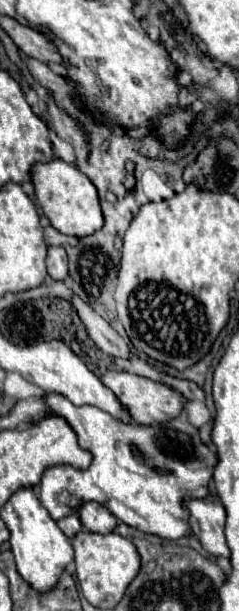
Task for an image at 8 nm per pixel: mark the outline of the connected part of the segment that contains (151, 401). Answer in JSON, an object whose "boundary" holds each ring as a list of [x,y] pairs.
{"boundary":[[[107,371],[101,377],[101,381],[119,397],[119,401],[129,411],[131,419],[135,423],[141,423],[141,425],[167,423],[167,421],[179,417],[179,413],[183,411],[183,407],[187,403],[187,399],[179,391],[175,391],[173,387],[163,385],[163,383],[157,383],[157,381],[151,381],[147,377],[139,377],[139,375],[127,373],[127,371]]]}

